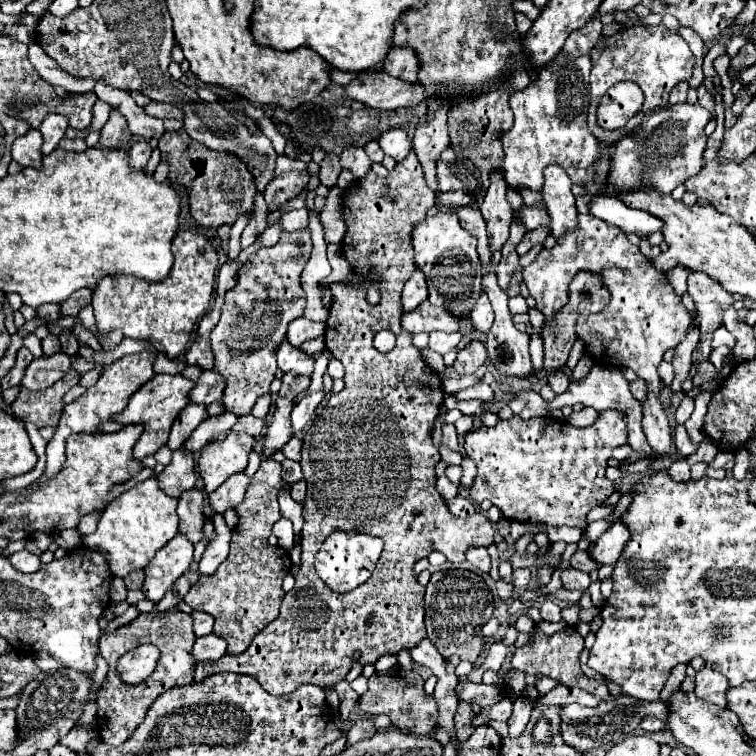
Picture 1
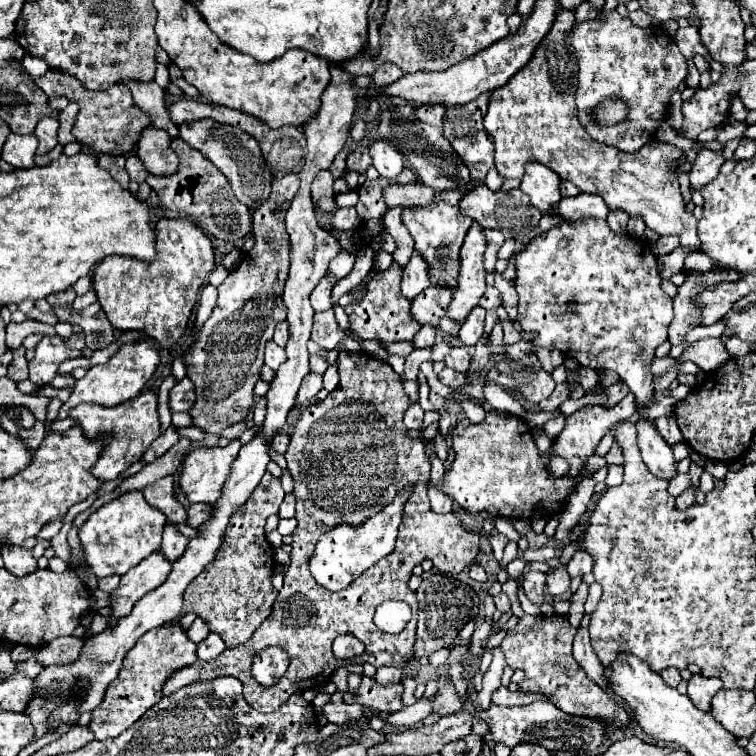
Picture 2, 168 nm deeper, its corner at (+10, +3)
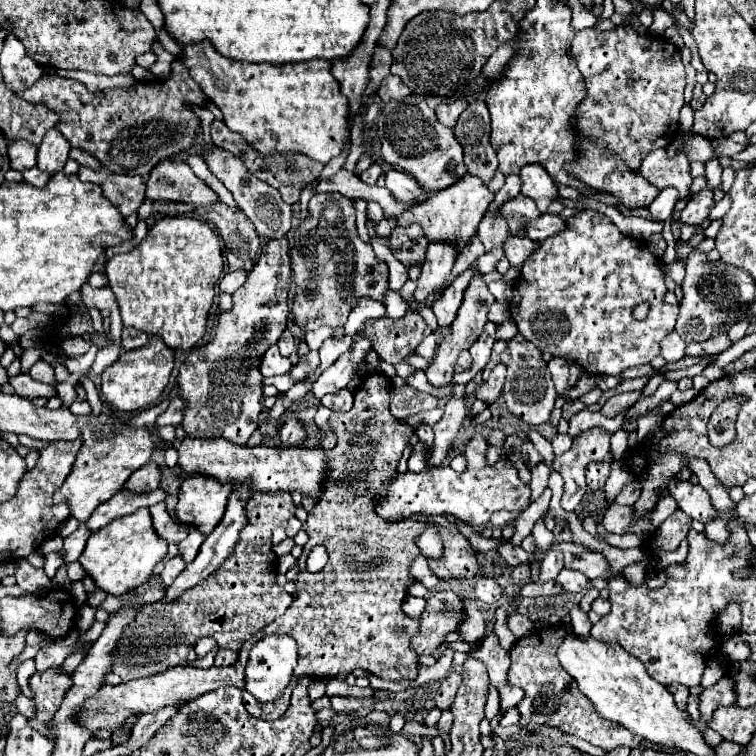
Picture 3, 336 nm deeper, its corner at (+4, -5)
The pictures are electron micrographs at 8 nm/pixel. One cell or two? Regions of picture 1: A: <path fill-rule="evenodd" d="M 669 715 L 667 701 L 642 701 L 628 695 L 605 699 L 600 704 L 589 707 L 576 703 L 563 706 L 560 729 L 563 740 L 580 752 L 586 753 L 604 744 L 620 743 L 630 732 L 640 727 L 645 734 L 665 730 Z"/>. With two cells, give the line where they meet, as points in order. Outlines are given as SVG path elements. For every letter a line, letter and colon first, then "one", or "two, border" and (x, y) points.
A: two, border (665, 723), (654, 715), (648, 715), (639, 724), (640, 726)

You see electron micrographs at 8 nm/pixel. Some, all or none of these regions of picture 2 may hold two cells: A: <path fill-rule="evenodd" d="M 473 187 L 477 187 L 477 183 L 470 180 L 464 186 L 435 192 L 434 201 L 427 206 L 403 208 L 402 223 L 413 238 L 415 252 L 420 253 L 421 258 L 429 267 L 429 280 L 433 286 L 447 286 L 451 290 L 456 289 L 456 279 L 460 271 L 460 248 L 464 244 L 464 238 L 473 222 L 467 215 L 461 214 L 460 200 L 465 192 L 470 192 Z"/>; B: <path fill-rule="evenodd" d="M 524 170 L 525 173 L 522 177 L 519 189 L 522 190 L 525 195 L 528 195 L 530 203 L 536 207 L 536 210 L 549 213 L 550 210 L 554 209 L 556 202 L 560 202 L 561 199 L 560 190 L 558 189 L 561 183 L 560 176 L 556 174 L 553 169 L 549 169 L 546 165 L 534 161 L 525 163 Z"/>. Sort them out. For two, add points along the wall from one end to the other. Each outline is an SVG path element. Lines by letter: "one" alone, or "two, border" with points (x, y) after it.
A: one
B: one

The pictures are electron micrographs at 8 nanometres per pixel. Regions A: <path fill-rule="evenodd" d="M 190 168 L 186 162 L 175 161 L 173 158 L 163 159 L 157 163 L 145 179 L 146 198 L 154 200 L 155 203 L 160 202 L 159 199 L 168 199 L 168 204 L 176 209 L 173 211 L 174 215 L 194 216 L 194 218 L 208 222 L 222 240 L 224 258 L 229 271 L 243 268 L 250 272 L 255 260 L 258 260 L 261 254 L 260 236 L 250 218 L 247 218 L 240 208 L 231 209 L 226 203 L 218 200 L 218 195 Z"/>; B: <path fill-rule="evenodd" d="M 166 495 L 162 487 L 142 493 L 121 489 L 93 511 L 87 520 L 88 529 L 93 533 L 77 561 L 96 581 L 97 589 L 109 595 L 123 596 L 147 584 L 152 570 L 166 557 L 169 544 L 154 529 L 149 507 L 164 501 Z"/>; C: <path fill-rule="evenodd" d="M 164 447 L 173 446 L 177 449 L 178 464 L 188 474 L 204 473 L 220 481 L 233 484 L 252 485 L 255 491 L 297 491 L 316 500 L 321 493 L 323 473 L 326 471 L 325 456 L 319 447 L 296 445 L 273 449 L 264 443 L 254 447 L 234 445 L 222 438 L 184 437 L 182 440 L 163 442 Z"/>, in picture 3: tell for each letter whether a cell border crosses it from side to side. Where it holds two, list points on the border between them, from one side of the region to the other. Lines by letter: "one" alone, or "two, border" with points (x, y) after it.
A: two, border (218, 201), (200, 205), (183, 201), (173, 201), (170, 203)
B: two, border (148, 508), (137, 508), (128, 514), (111, 520), (93, 532)
C: one

